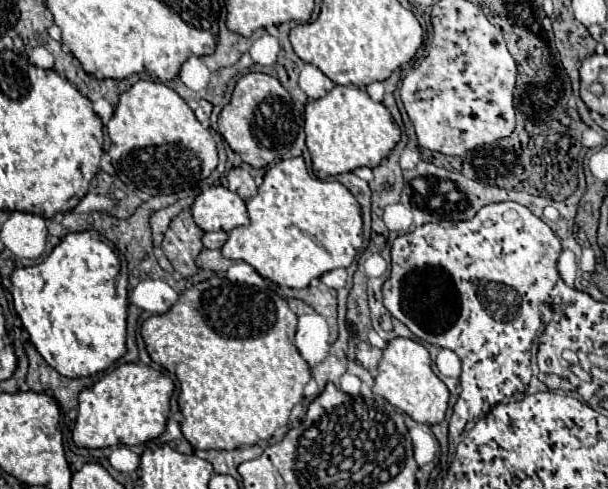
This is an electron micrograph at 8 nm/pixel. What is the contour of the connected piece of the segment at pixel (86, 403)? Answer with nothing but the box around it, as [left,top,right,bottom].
[73,364,175,448]

